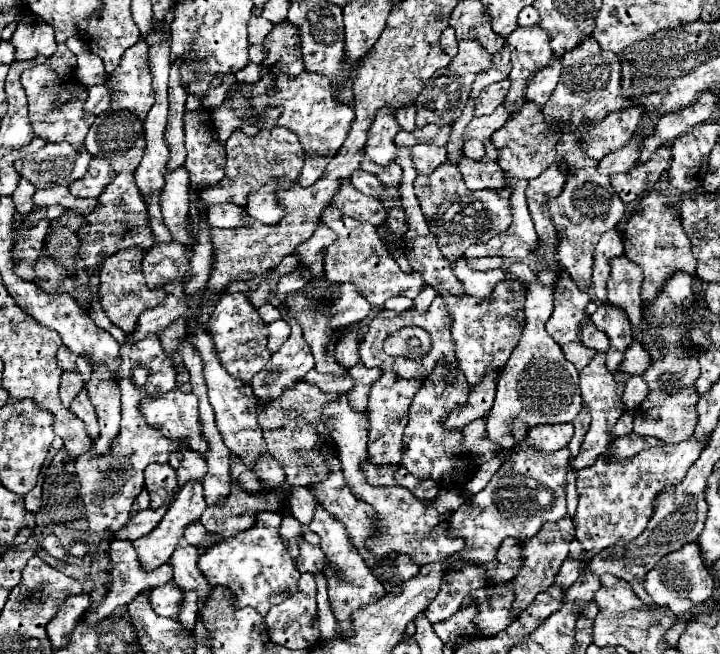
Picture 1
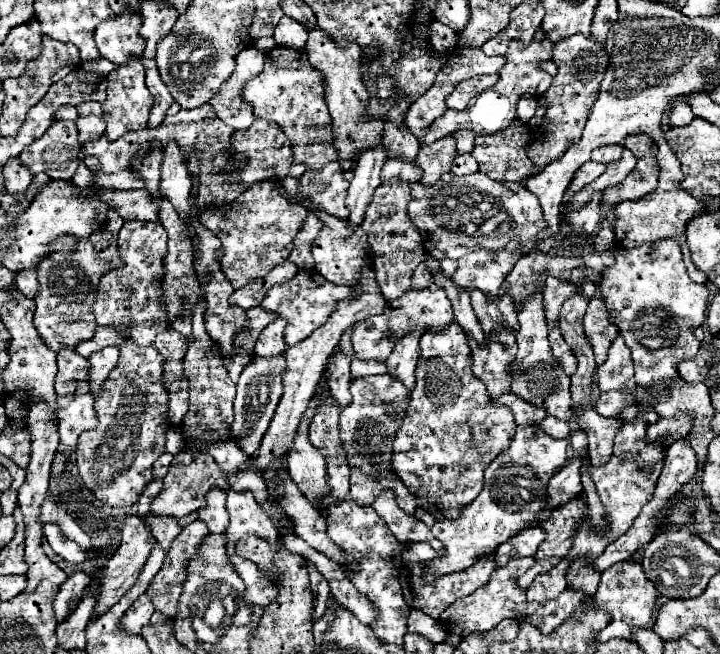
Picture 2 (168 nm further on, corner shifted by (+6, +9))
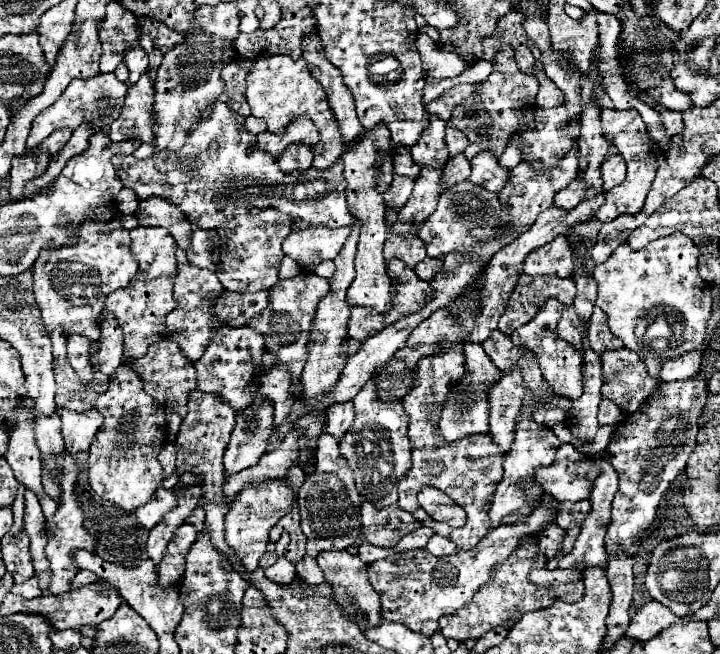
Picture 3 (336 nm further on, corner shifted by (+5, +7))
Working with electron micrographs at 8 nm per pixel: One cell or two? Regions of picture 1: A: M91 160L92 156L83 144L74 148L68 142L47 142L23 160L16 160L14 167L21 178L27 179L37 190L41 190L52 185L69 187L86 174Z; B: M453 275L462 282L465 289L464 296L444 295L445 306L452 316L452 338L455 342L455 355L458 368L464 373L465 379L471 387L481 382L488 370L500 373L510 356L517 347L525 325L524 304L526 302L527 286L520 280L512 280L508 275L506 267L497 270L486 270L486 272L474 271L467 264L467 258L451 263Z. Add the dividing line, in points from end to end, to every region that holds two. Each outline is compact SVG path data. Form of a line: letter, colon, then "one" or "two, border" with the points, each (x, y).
A: one
B: two, border (508, 275), (492, 289), (492, 297), (490, 299), (480, 299), (465, 294)

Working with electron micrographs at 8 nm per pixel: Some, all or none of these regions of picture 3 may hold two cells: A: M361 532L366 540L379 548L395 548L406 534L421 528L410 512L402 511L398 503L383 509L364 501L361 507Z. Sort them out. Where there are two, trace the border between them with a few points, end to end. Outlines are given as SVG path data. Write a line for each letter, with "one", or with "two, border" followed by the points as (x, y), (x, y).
A: one

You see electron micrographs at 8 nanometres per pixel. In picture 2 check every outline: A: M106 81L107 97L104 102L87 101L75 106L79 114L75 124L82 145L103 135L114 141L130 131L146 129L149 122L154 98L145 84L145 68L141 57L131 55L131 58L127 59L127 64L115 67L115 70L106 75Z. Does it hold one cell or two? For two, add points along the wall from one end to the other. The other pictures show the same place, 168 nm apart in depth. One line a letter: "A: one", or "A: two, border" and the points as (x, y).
A: two, border (101, 103), (105, 119), (105, 134)

